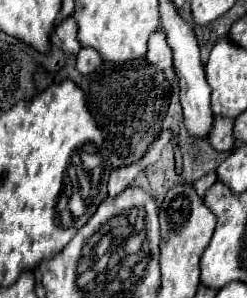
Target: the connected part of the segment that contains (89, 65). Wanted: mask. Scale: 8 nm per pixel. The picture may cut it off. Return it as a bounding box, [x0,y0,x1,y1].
[77,47,101,75]

